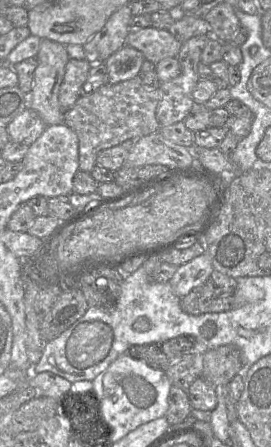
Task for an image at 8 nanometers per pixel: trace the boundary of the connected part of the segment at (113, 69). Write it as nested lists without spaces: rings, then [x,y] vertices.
[[[125,44],[105,61],[107,83],[116,84],[136,77],[144,60],[140,51]]]

